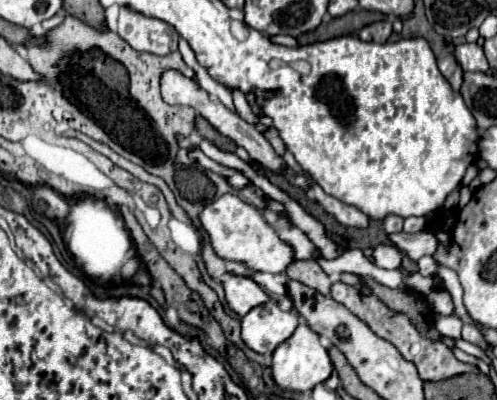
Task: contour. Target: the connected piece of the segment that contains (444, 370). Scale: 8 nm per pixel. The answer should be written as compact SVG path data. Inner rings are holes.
M336 281L332 285L332 291L330 291L330 297L336 299L338 303L346 305L356 317L360 317L364 323L368 323L368 327L382 339L390 341L404 359L412 361L416 367L418 367L418 373L424 381L444 381L444 379L450 379L450 377L456 377L456 375L464 375L464 373L478 373L480 369L476 365L470 365L470 363L462 363L458 361L452 351L442 343L442 341L432 341L432 339L426 339L422 337L416 327L412 325L412 321L408 319L408 315L404 313L398 313L398 311L392 311L390 307L386 307L380 299L376 299L374 295L362 295L358 287L352 287L352 285L346 285L342 281Z

